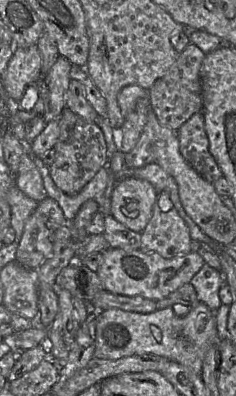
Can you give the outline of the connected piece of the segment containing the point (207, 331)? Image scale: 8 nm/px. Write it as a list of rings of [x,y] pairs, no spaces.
[[[200,302],[185,316],[178,316],[172,307],[150,314],[107,309],[97,311],[95,325],[95,358],[117,360],[142,354],[154,354],[177,362],[201,374],[206,351],[220,341],[215,312]]]

